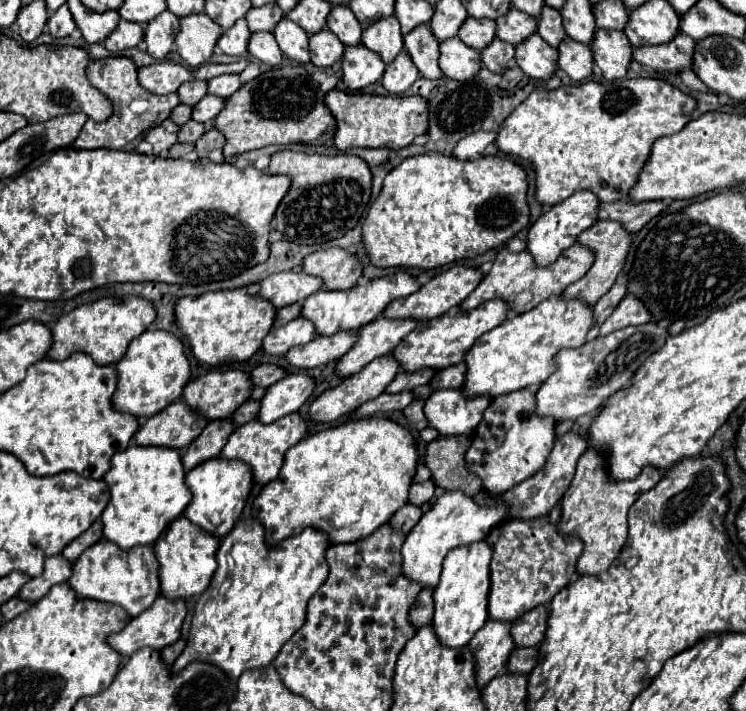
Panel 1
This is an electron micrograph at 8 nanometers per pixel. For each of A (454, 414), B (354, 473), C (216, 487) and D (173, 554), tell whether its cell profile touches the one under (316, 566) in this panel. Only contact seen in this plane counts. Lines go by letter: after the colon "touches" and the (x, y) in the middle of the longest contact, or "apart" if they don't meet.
A: apart
B: touches (290, 536)
C: touches (231, 529)
D: touches (214, 572)

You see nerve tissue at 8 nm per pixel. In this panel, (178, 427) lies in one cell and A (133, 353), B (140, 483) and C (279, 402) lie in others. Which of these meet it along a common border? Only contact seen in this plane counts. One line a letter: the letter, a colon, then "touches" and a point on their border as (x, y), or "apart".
A: touches (161, 411)
B: touches (157, 446)
C: apart

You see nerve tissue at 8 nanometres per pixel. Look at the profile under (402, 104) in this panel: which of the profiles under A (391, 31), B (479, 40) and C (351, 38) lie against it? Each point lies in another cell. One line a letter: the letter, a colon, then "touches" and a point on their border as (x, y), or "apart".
A: apart
B: apart
C: apart

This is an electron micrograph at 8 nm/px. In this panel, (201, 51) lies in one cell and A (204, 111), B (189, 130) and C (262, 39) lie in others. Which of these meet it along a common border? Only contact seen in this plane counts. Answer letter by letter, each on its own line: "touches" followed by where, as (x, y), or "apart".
A: apart
B: apart
C: apart

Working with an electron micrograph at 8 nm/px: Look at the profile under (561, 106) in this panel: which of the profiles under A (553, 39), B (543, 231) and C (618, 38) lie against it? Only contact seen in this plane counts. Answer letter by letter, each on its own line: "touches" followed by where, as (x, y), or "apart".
A: apart
B: touches (579, 191)
C: touches (614, 80)

